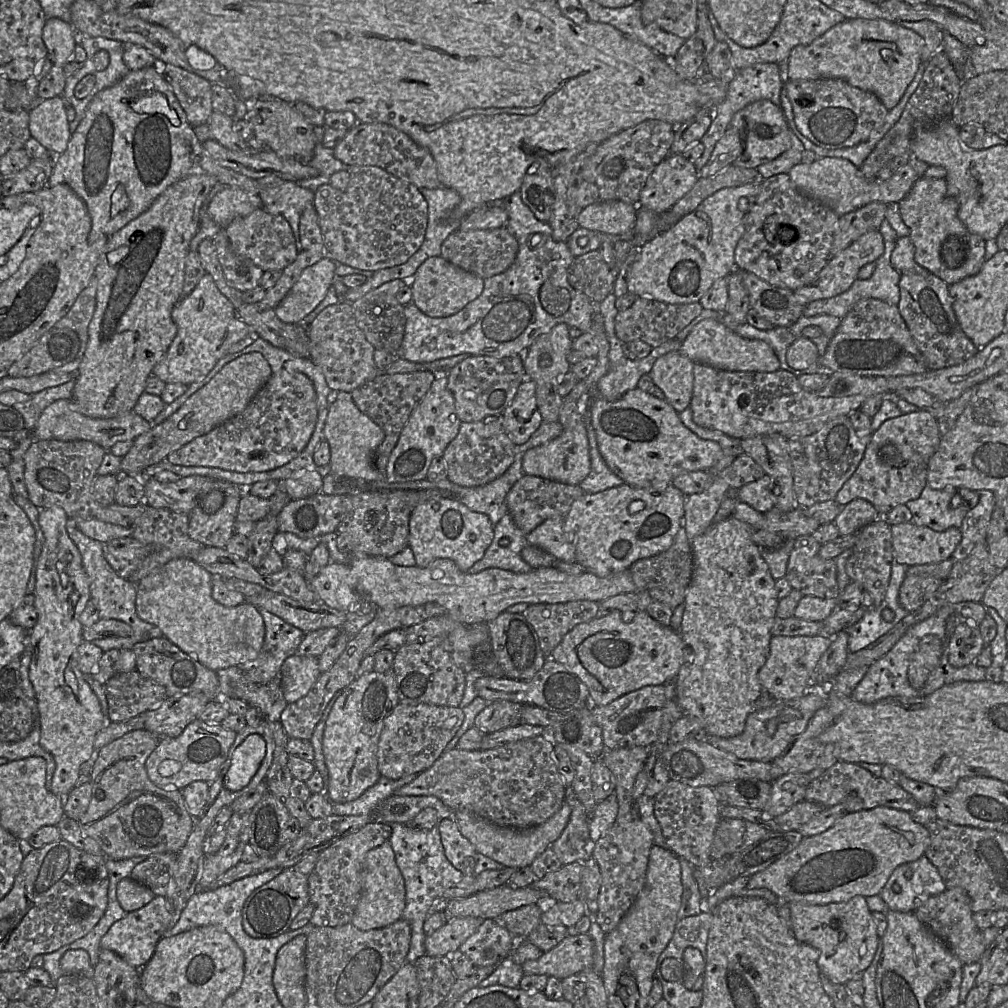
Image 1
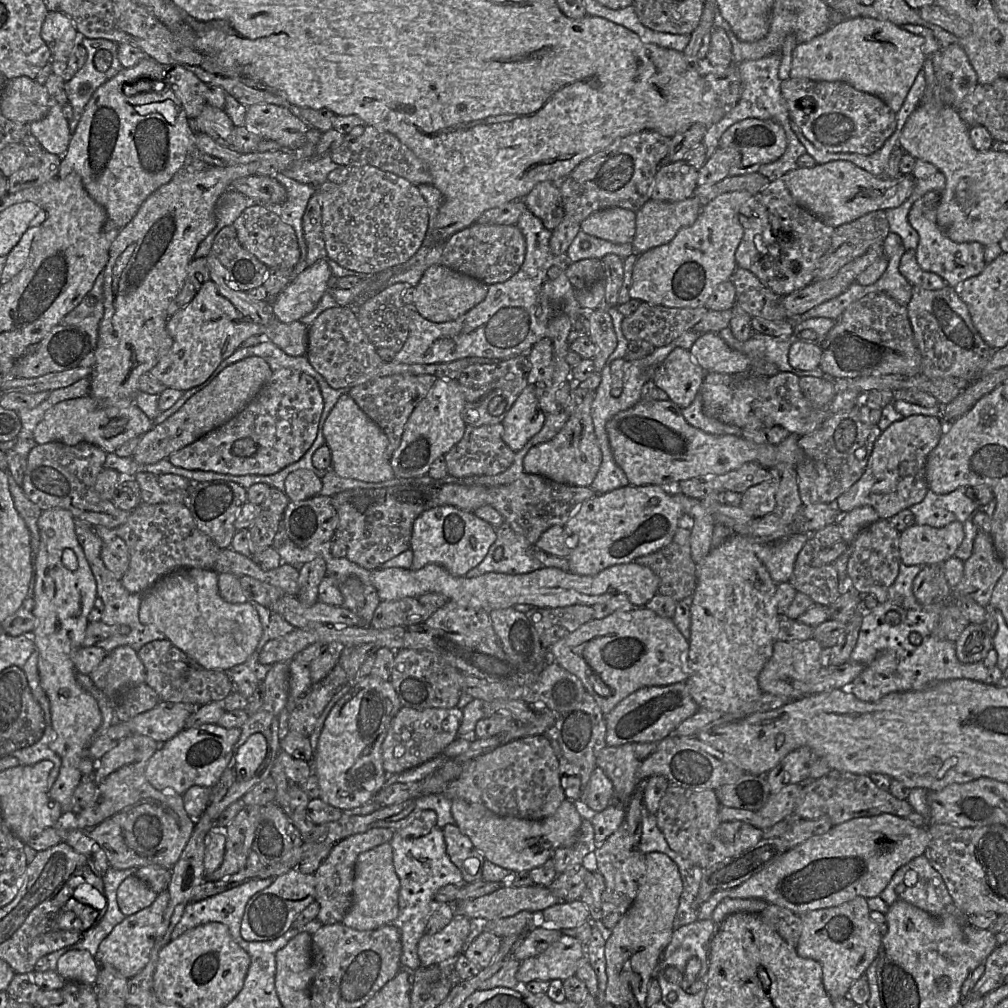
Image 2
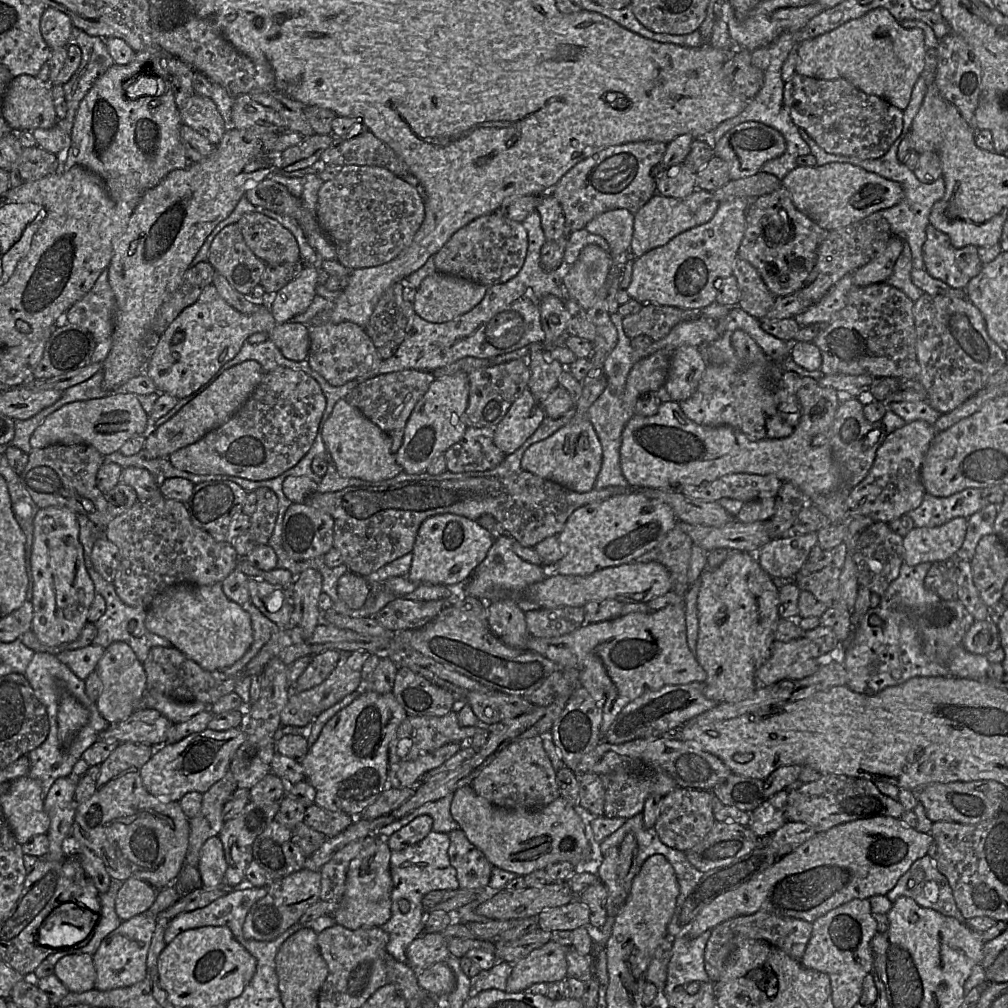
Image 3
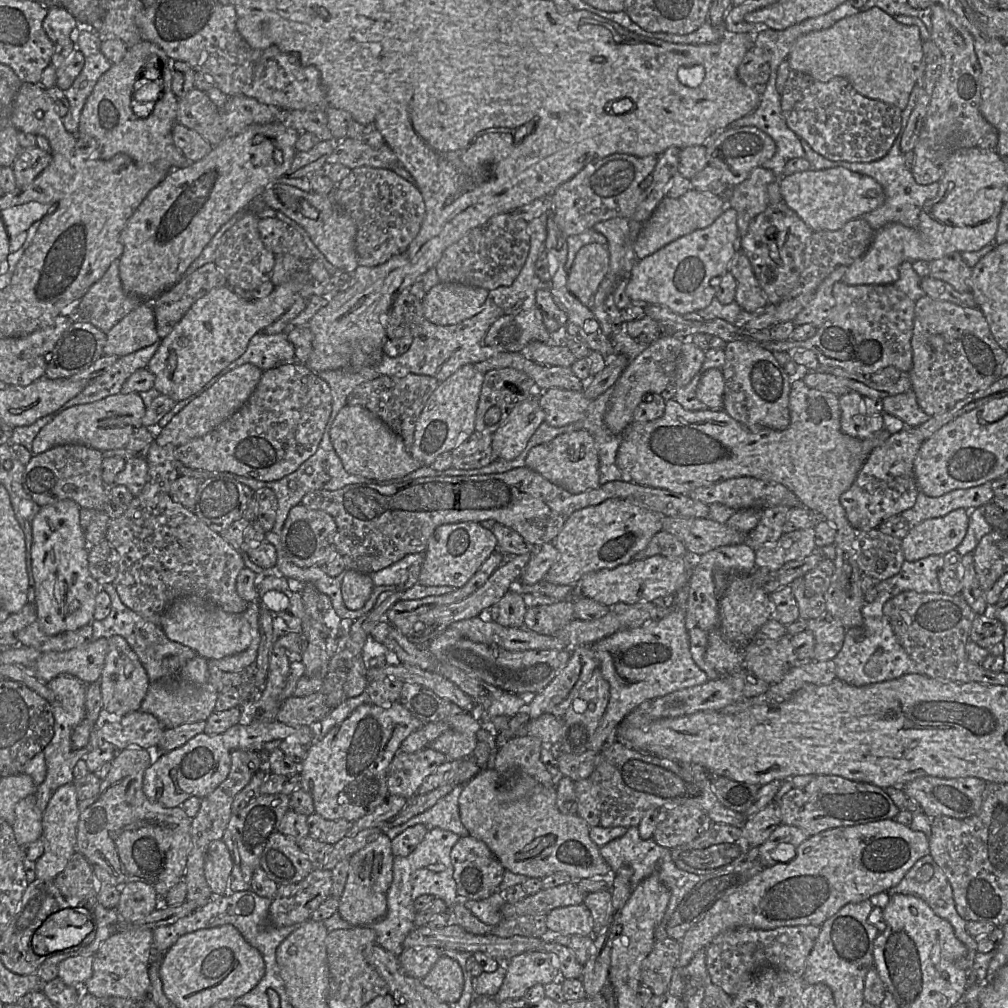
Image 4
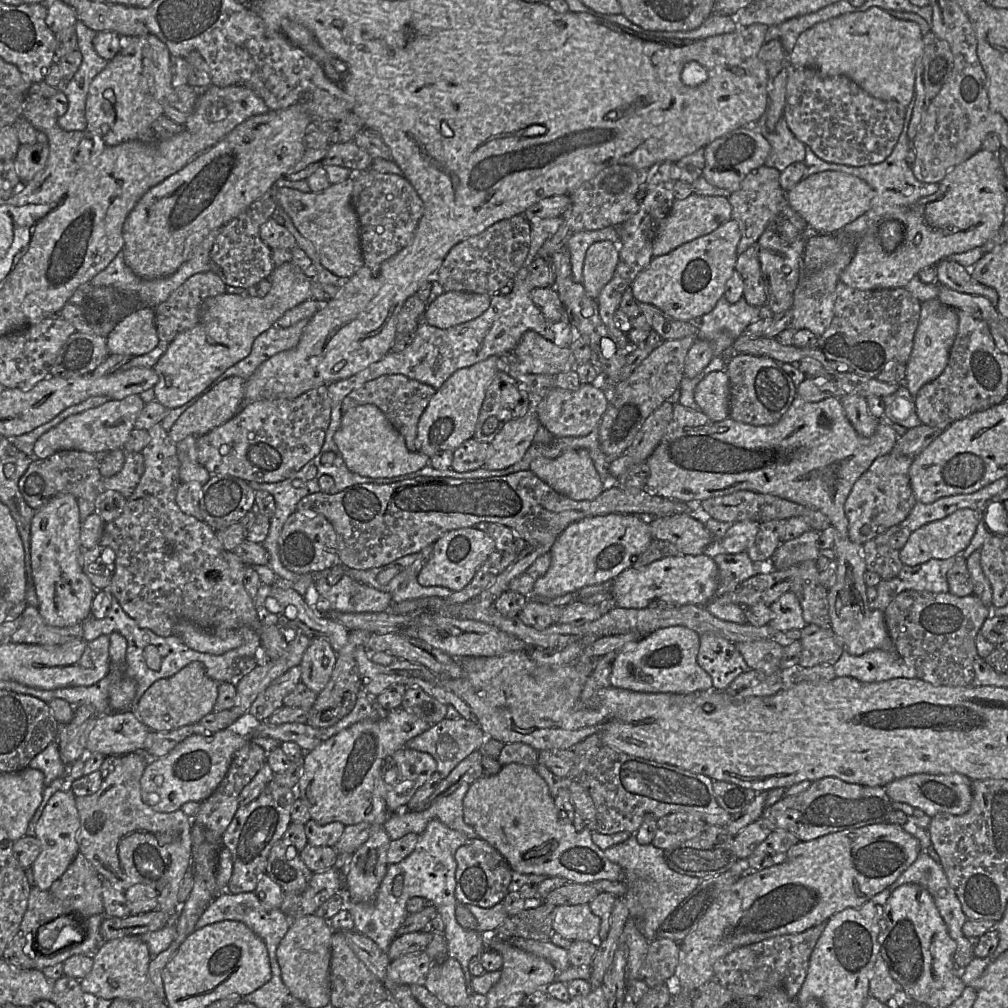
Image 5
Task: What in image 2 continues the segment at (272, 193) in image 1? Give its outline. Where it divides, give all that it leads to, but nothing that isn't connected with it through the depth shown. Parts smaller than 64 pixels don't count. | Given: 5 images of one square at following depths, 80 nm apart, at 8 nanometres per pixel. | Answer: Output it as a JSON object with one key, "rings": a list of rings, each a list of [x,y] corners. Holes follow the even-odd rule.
{"rings":[[[282,173],[269,177],[277,180],[285,188],[287,197],[285,202],[281,204],[265,204],[262,206],[293,228],[300,249],[299,260],[305,261],[307,246],[303,234],[302,217],[310,197],[315,193],[315,187],[292,180]]]}

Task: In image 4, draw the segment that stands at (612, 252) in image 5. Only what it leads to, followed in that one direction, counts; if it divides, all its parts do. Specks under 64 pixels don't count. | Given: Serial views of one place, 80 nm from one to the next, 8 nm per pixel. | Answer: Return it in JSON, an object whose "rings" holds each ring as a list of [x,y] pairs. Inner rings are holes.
{"rings":[[[599,243],[584,245],[576,254],[568,271],[569,290],[591,308],[595,294],[605,278],[610,263],[608,247]]]}

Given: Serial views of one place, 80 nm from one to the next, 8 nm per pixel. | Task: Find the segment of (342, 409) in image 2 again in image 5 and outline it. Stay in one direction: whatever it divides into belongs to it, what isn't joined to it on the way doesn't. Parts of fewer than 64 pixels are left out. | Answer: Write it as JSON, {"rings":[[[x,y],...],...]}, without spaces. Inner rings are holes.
{"rings":[[[362,404],[342,414],[334,441],[348,469],[363,477],[391,478],[414,473],[430,462],[430,457],[407,449],[405,438],[374,404]]]}

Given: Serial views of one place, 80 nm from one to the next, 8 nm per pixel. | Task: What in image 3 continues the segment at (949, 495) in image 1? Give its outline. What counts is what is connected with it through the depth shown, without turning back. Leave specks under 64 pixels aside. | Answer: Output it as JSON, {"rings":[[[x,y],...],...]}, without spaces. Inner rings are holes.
{"rings":[[[966,488],[947,497],[925,492],[921,504],[906,514],[913,519],[915,527],[935,527],[955,517],[967,519],[987,504],[980,488]]]}

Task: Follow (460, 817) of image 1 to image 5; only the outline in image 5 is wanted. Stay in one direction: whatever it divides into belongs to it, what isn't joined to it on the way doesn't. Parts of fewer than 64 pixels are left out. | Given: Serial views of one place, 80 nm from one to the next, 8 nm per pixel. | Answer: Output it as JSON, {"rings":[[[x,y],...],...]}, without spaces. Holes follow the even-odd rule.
{"rings":[[[511,763],[503,766],[497,774],[483,775],[470,784],[463,799],[463,819],[476,831],[478,838],[485,840],[499,851],[515,872],[557,876],[574,883],[594,883],[600,880],[622,881],[622,868],[611,862],[593,843],[590,830],[579,831],[573,823],[560,821],[554,800],[547,783],[538,775],[534,767]]]}

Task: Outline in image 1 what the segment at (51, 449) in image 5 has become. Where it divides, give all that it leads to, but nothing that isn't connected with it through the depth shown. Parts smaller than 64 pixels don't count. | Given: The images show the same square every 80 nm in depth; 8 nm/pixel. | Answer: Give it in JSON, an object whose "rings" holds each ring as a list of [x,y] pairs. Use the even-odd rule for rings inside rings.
{"rings":[[[60,399],[43,410],[33,431],[33,437],[34,440],[92,441],[108,452],[117,442],[133,441],[140,435],[150,431],[152,427],[153,425],[150,422],[136,414],[134,410],[114,418],[91,418],[82,414],[72,400]]]}

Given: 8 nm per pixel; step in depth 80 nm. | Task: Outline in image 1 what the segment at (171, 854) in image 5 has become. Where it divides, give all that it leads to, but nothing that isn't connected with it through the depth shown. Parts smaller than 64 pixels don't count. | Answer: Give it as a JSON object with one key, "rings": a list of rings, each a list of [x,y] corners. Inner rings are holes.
{"rings":[[[146,730],[131,731],[96,751],[90,773],[92,796],[85,814],[77,821],[86,835],[101,847],[107,859],[123,860],[158,853],[178,853],[192,832],[194,818],[188,813],[182,792],[162,789],[147,775],[146,760],[158,746],[160,737]]]}

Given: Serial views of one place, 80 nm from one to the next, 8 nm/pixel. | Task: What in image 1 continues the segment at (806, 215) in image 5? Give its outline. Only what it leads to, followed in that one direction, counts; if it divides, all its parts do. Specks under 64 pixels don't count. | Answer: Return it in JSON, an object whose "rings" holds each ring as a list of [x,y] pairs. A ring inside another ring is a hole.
{"rings":[[[818,158],[812,163],[800,163],[787,173],[794,186],[803,194],[826,205],[839,217],[869,203],[899,203],[920,177],[910,164],[900,168],[887,180],[867,179],[859,168],[842,158]]]}

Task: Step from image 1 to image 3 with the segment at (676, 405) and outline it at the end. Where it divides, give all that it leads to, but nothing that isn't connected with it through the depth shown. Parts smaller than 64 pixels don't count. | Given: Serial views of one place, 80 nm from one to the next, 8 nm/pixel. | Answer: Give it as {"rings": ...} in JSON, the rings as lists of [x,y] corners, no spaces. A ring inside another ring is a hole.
{"rings":[[[680,345],[671,354],[670,366],[663,385],[671,401],[680,402],[689,398],[697,389],[706,367],[699,349]]]}

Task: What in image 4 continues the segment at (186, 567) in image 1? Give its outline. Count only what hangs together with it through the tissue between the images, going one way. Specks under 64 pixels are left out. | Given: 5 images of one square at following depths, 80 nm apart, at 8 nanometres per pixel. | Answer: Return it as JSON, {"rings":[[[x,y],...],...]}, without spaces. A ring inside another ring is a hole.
{"rings":[[[196,595],[174,600],[162,614],[160,627],[168,639],[191,648],[206,660],[222,659],[240,653],[252,641],[250,625],[243,614],[227,613]]]}

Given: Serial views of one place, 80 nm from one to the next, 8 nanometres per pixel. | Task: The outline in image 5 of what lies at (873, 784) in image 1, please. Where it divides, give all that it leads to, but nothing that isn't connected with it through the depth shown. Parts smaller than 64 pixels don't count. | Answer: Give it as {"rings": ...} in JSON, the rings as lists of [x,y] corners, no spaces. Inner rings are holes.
{"rings":[[[825,777],[813,781],[810,787],[796,795],[785,796],[771,807],[765,808],[761,818],[767,820],[774,829],[784,829],[793,833],[801,842],[845,829],[856,829],[863,826],[885,823],[893,810],[892,801],[883,787],[871,787],[848,783],[834,777]]]}

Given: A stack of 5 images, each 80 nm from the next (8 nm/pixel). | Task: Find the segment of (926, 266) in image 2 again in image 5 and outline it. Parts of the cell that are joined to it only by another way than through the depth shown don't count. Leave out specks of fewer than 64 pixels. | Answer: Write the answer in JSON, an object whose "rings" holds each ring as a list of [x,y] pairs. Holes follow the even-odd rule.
{"rings":[[[946,258],[935,265],[935,270],[939,285],[947,286],[960,293],[984,296],[996,307],[998,303],[996,290],[974,280],[970,269]]]}

